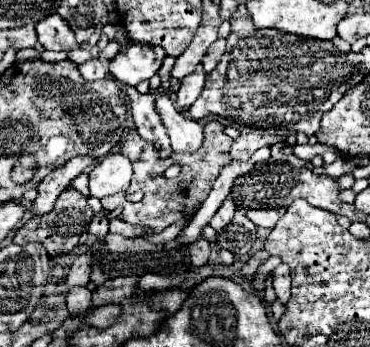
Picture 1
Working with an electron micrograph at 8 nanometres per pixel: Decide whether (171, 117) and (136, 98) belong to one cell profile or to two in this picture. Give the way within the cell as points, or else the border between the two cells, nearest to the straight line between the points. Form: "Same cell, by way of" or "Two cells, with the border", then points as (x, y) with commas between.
Two cells, with the border (153, 93), (155, 97), (154, 105), (156, 111), (161, 115), (161, 120), (164, 124), (164, 127), (166, 128), (173, 153)

